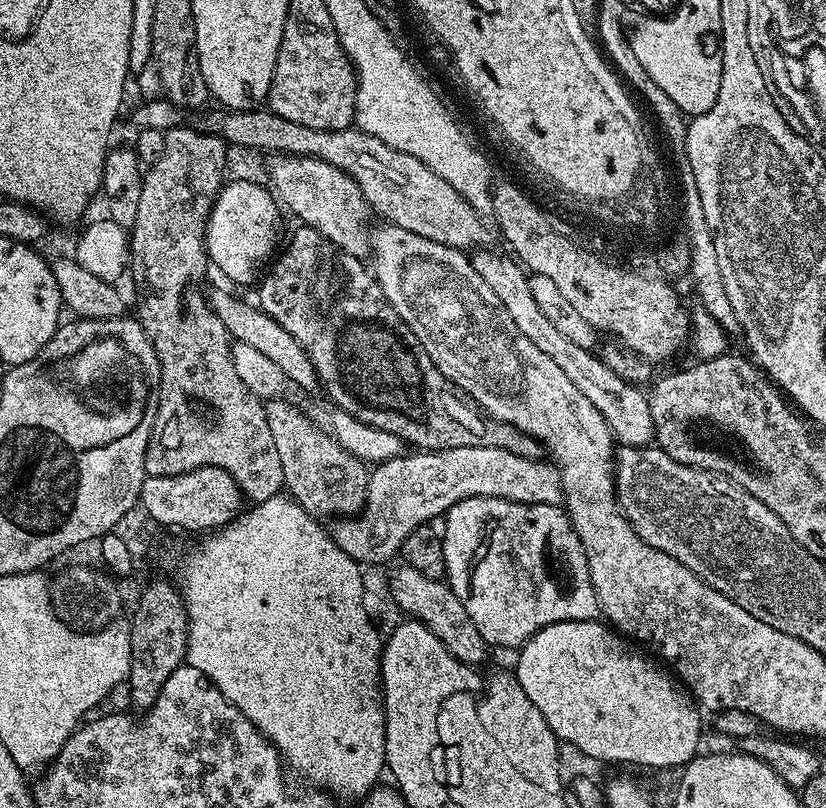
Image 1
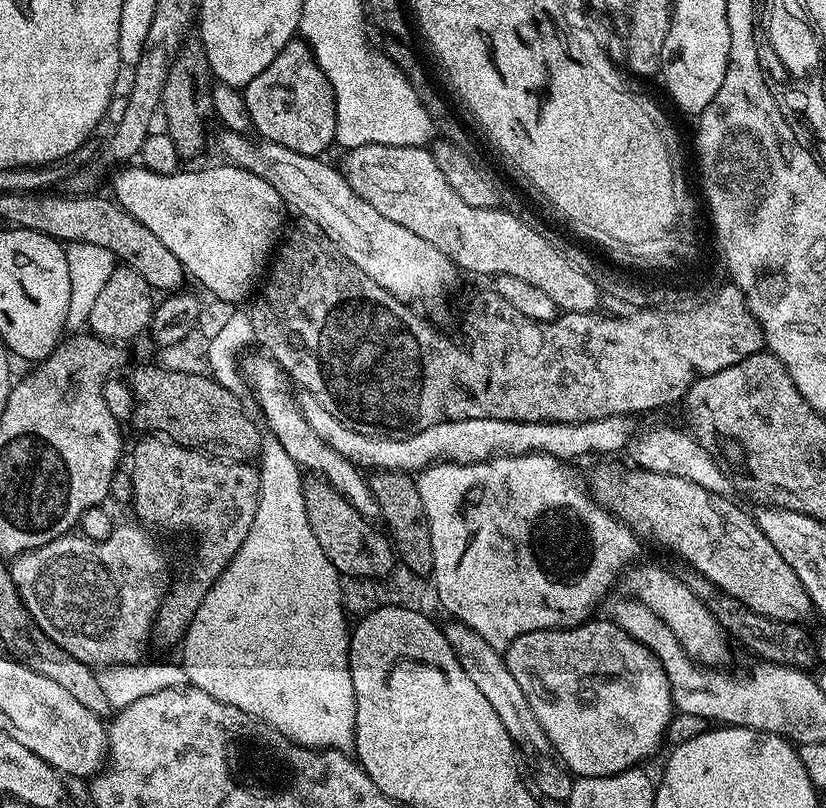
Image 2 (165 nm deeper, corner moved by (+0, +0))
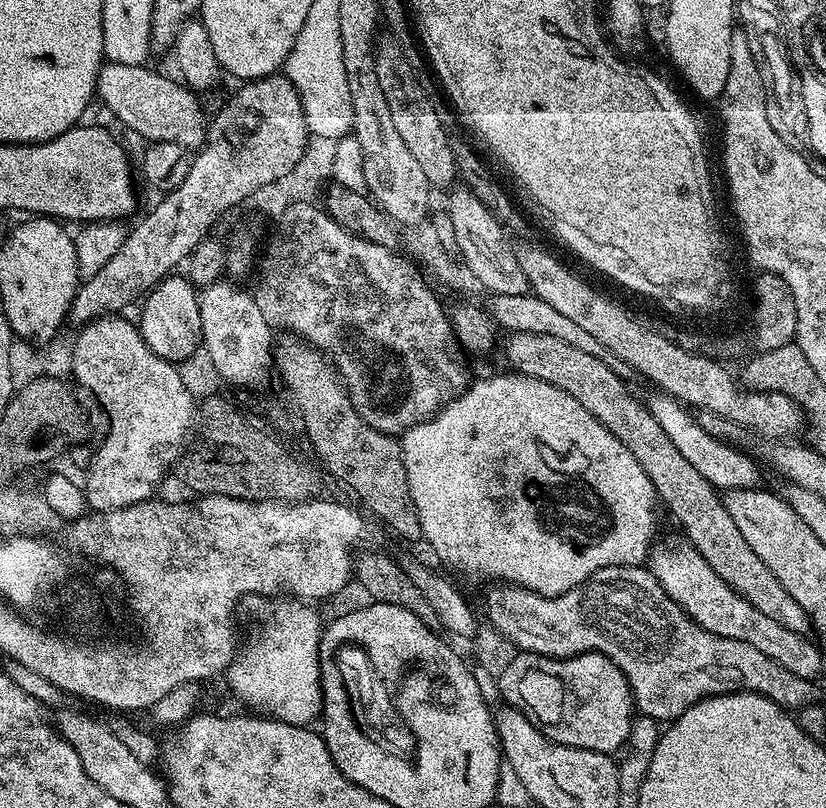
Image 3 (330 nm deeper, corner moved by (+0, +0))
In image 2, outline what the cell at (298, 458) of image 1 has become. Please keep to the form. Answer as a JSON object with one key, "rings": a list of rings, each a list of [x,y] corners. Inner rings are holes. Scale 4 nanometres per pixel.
{"rings":[[[312,478],[312,481],[309,479],[304,485],[304,501],[306,502],[306,518],[310,518],[310,530],[314,530],[314,538],[318,538],[318,546],[322,546],[326,558],[334,562],[341,577],[379,580],[391,575],[394,569],[394,548],[389,537],[379,527],[376,529],[377,525],[373,521],[358,514],[358,510],[354,510],[352,503],[338,490],[334,490],[334,486],[325,484],[319,478]]]}

